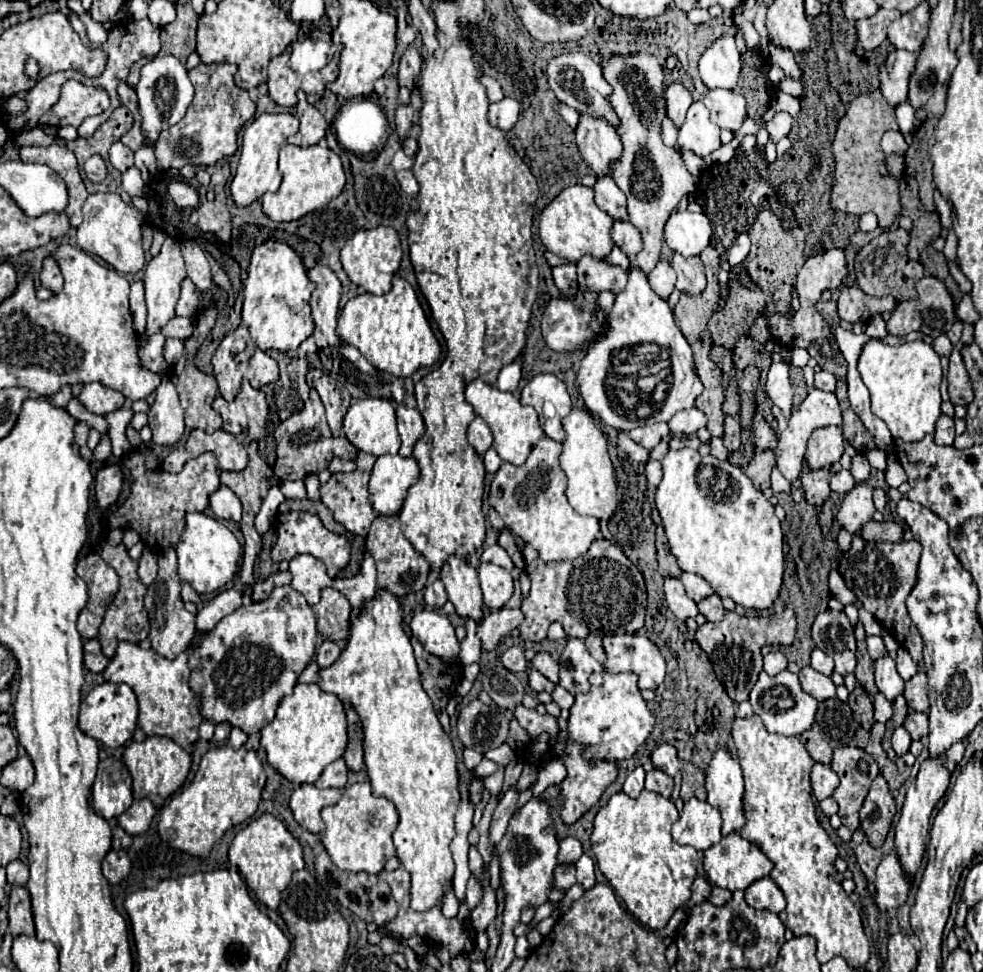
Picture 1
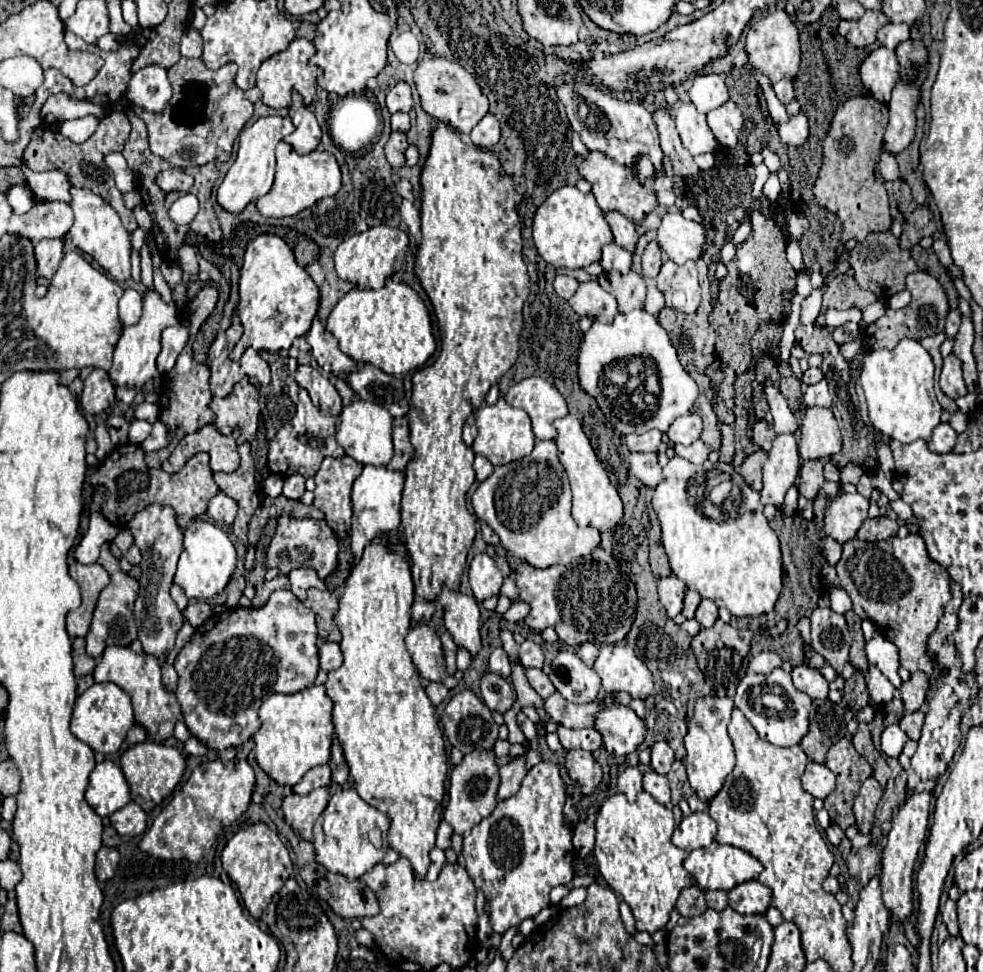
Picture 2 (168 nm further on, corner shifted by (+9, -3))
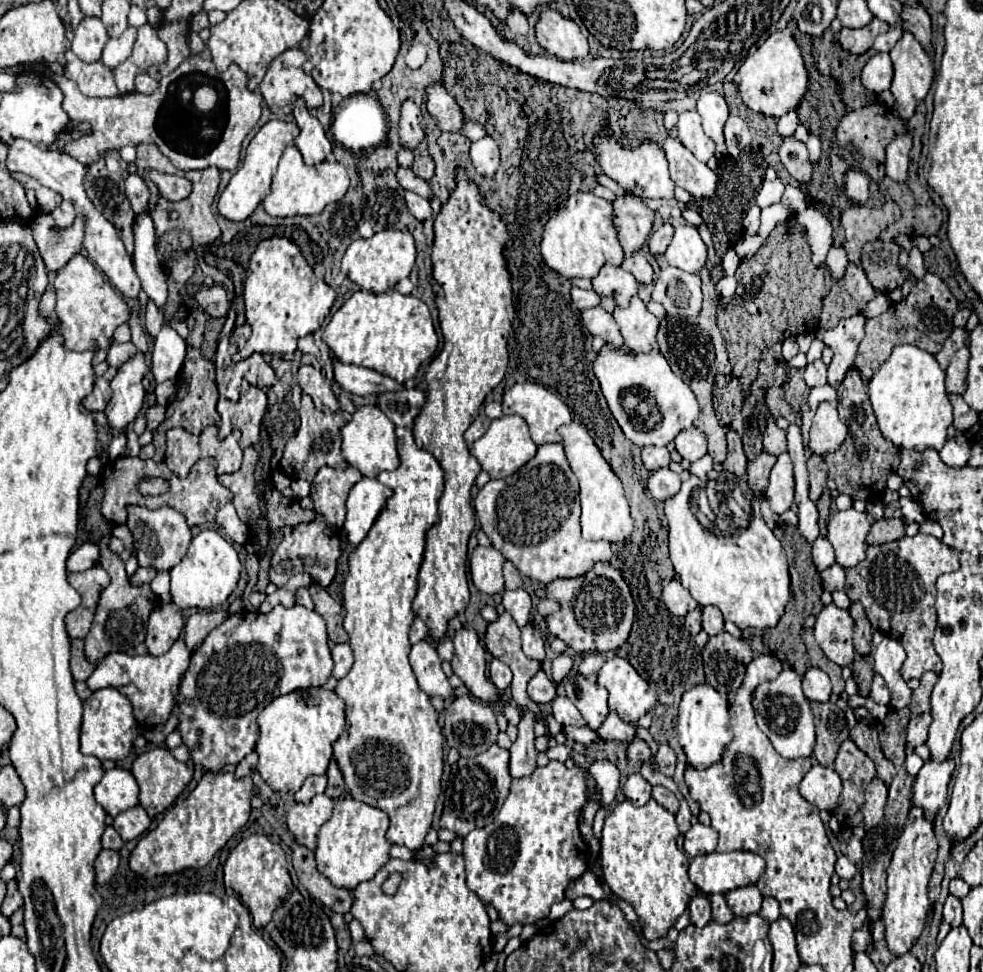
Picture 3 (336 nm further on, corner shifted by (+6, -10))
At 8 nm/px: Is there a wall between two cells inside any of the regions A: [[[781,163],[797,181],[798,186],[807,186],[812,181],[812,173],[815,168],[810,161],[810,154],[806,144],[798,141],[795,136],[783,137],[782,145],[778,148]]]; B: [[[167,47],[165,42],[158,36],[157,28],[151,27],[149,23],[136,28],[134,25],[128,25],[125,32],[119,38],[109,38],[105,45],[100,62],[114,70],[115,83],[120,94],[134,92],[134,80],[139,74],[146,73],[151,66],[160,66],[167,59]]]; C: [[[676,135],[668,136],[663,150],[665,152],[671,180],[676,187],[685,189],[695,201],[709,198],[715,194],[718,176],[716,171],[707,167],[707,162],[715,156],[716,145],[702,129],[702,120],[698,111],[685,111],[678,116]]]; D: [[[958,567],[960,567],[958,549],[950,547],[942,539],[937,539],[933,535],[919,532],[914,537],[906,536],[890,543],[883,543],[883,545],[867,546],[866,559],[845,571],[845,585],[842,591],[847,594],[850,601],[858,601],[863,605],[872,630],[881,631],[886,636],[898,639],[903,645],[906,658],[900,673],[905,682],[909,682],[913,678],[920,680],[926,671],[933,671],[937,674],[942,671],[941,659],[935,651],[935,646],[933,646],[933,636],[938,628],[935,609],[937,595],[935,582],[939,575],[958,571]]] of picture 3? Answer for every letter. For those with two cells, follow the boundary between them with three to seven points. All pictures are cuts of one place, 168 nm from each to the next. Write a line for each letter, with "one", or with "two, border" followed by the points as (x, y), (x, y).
A: one
B: two, border (138, 28), (130, 54), (114, 70)
C: two, border (674, 136), (690, 151), (706, 164)
D: one

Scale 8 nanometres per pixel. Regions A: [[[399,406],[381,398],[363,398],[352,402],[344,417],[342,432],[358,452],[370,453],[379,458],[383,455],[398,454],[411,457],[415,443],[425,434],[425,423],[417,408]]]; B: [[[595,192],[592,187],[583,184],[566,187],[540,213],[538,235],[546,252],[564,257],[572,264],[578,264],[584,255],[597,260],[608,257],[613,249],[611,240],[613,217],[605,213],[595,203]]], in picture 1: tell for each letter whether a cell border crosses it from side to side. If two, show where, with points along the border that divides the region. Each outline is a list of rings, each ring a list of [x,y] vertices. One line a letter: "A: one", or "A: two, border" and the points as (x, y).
A: two, border (396, 406), (395, 422), (401, 442), (398, 453)
B: one

